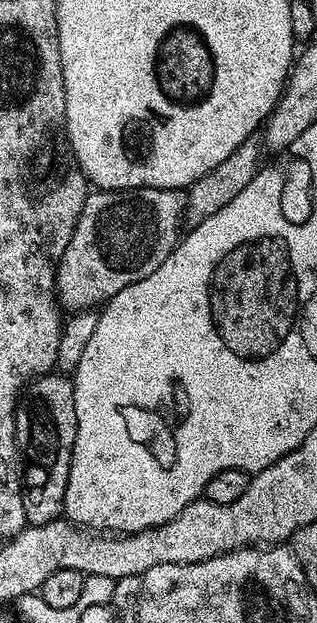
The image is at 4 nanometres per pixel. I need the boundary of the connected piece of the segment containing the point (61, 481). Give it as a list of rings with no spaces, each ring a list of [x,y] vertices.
[[[64,373],[39,376],[24,388],[16,405],[16,450],[22,460],[24,517],[34,527],[57,522],[64,510],[76,436],[72,384]]]

